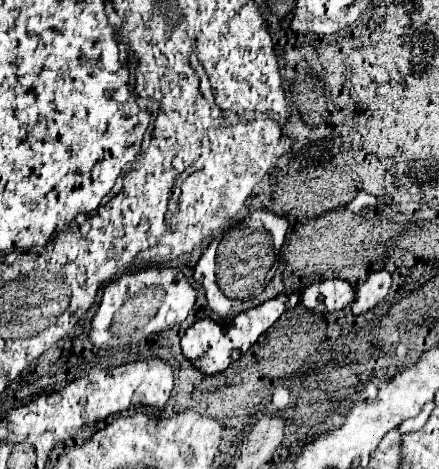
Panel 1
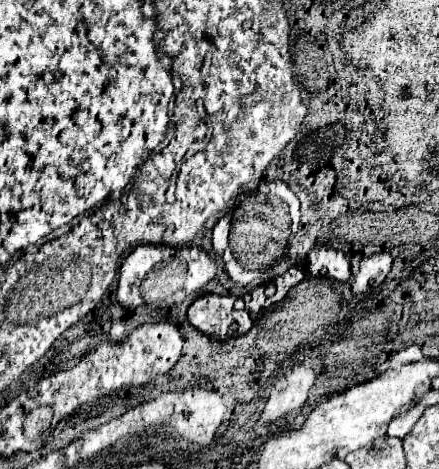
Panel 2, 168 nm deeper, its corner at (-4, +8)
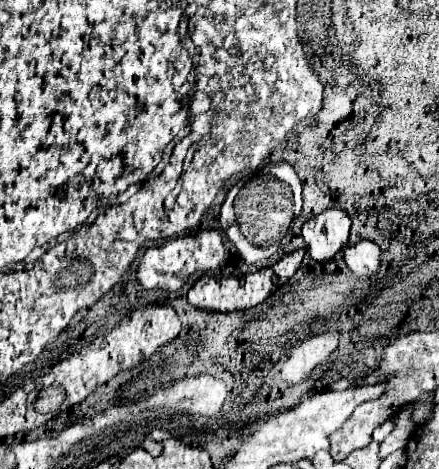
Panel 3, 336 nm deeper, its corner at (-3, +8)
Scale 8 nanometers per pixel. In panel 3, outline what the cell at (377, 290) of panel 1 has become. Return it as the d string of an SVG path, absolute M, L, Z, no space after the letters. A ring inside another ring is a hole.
M360 240L356 244L344 246L346 266L356 276L370 276L380 266L380 248L372 240Z

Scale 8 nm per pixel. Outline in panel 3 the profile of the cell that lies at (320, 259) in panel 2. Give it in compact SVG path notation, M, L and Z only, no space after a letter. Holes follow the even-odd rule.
M326 208L302 226L302 236L310 256L318 262L328 262L338 250L348 244L350 216L342 208Z

